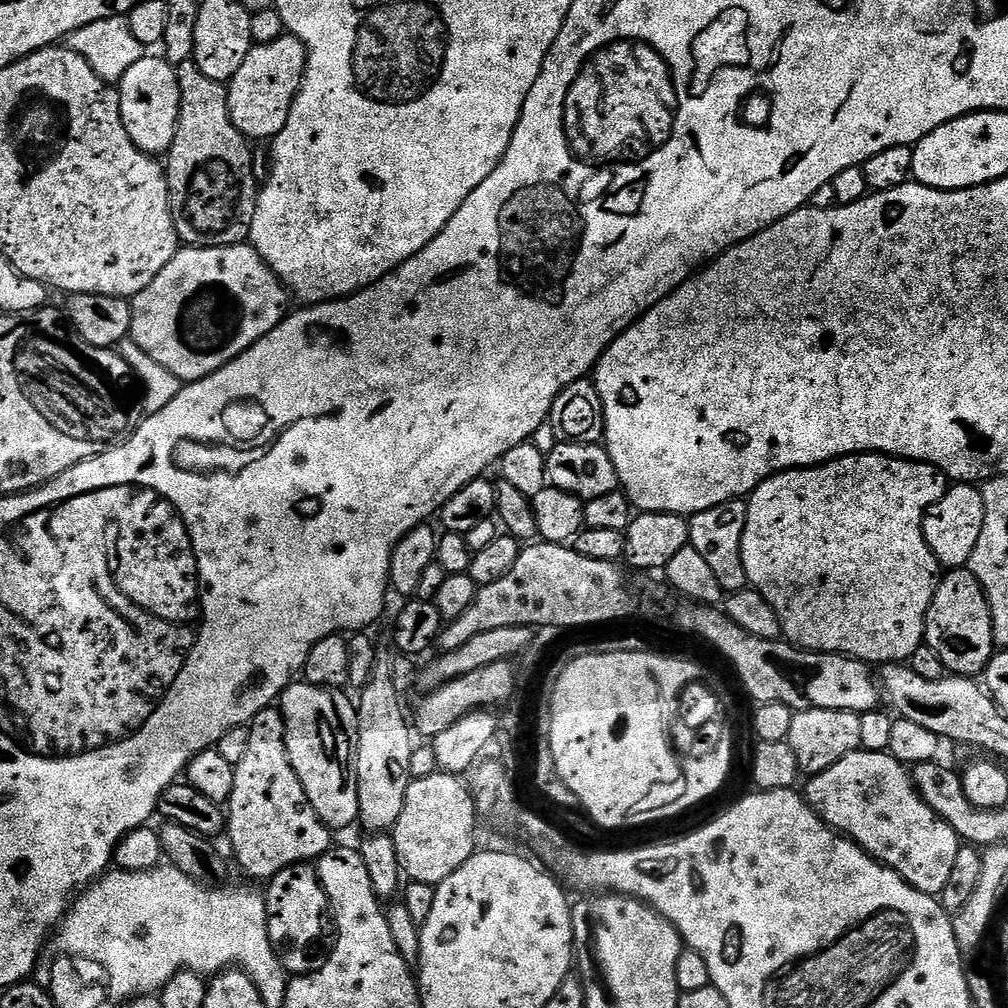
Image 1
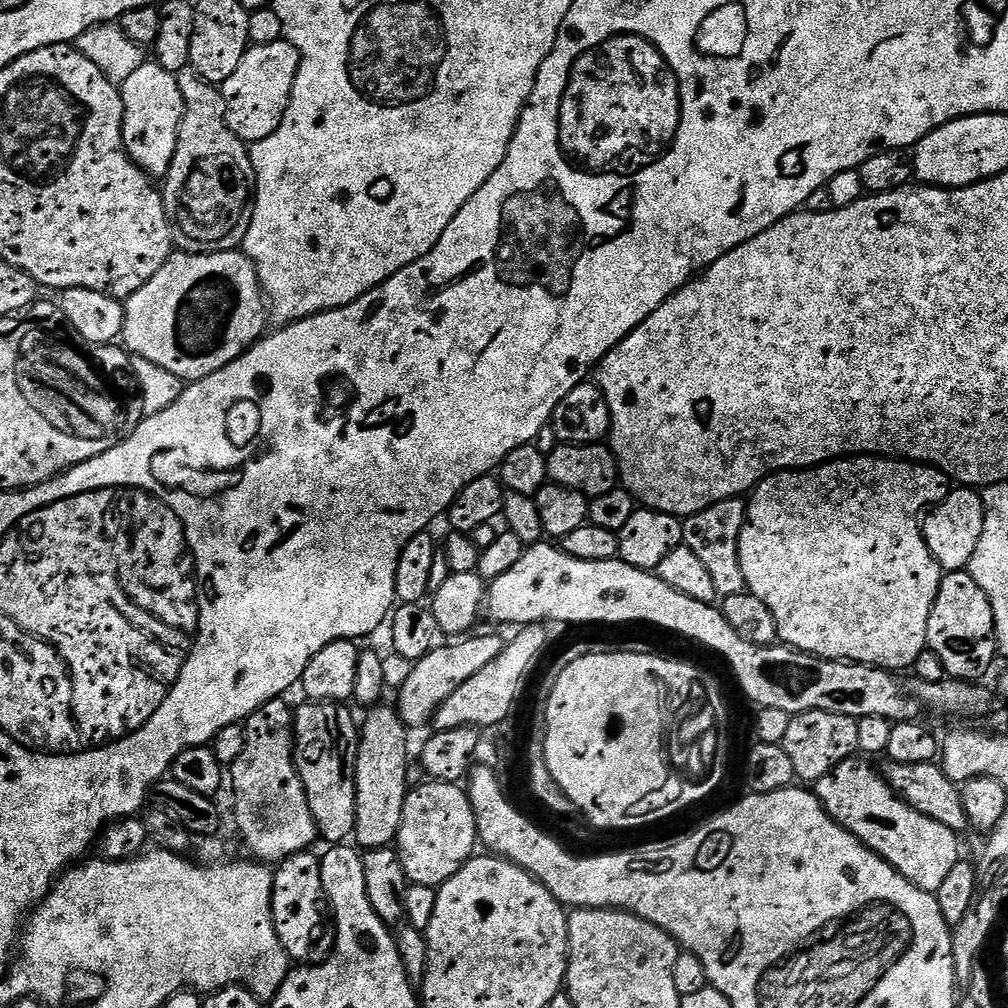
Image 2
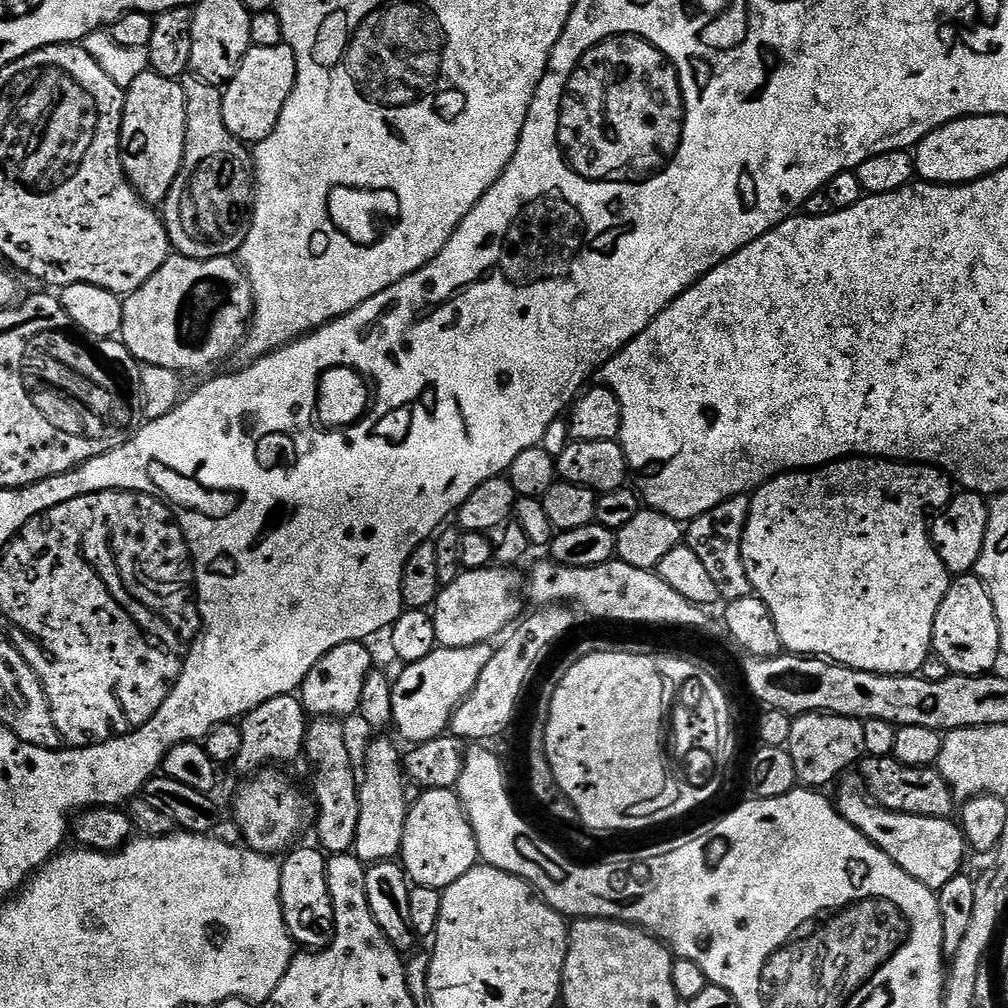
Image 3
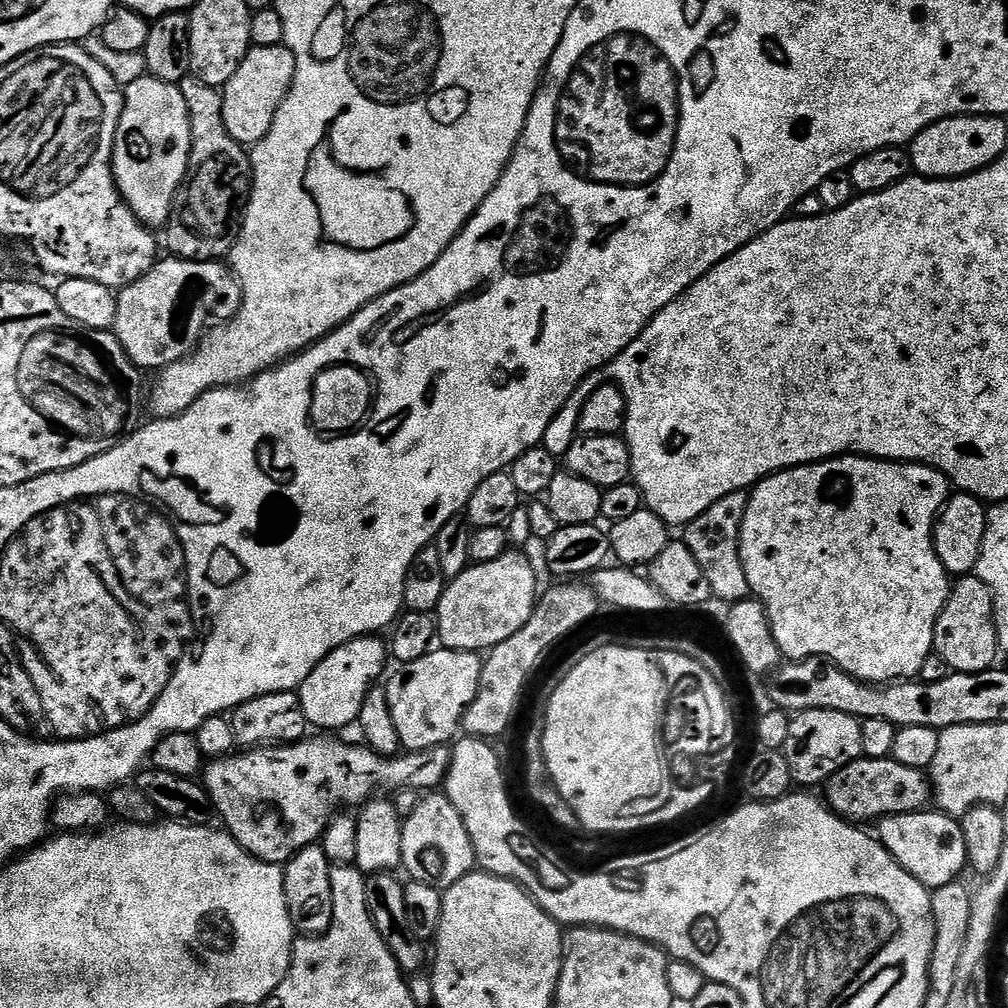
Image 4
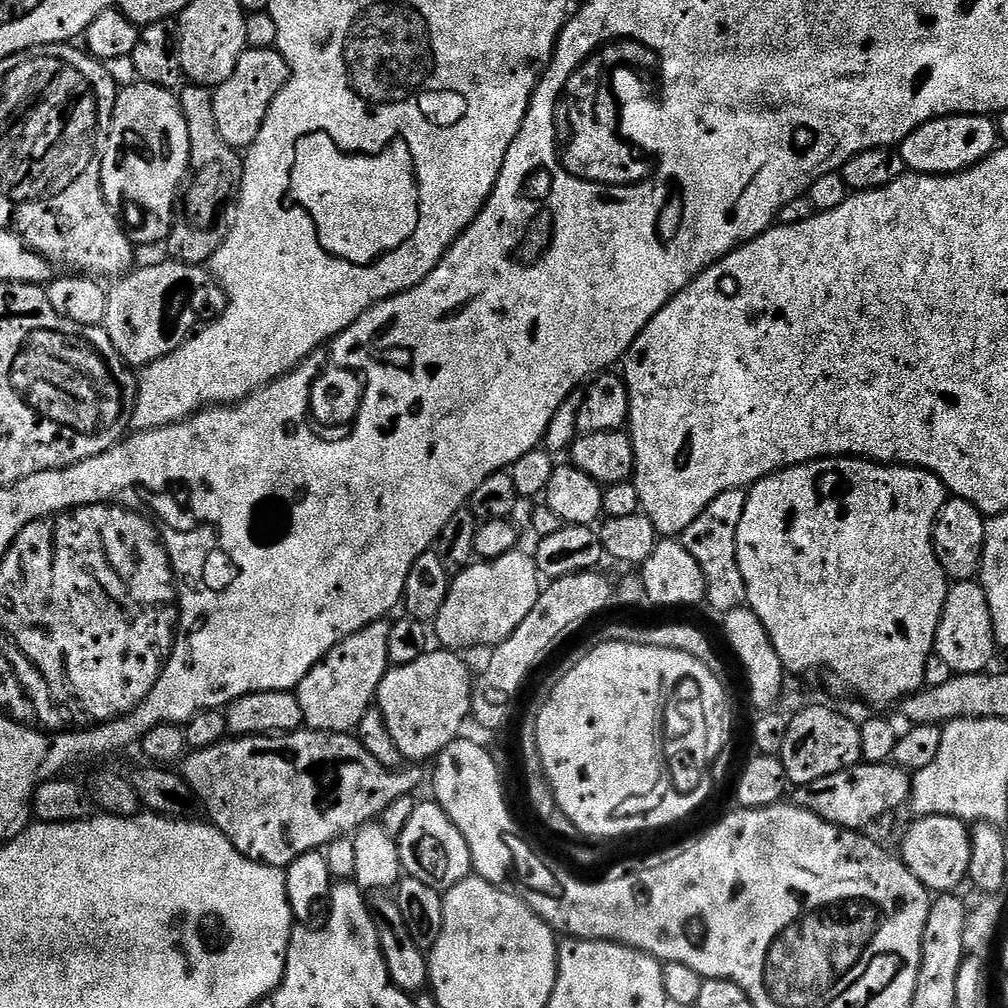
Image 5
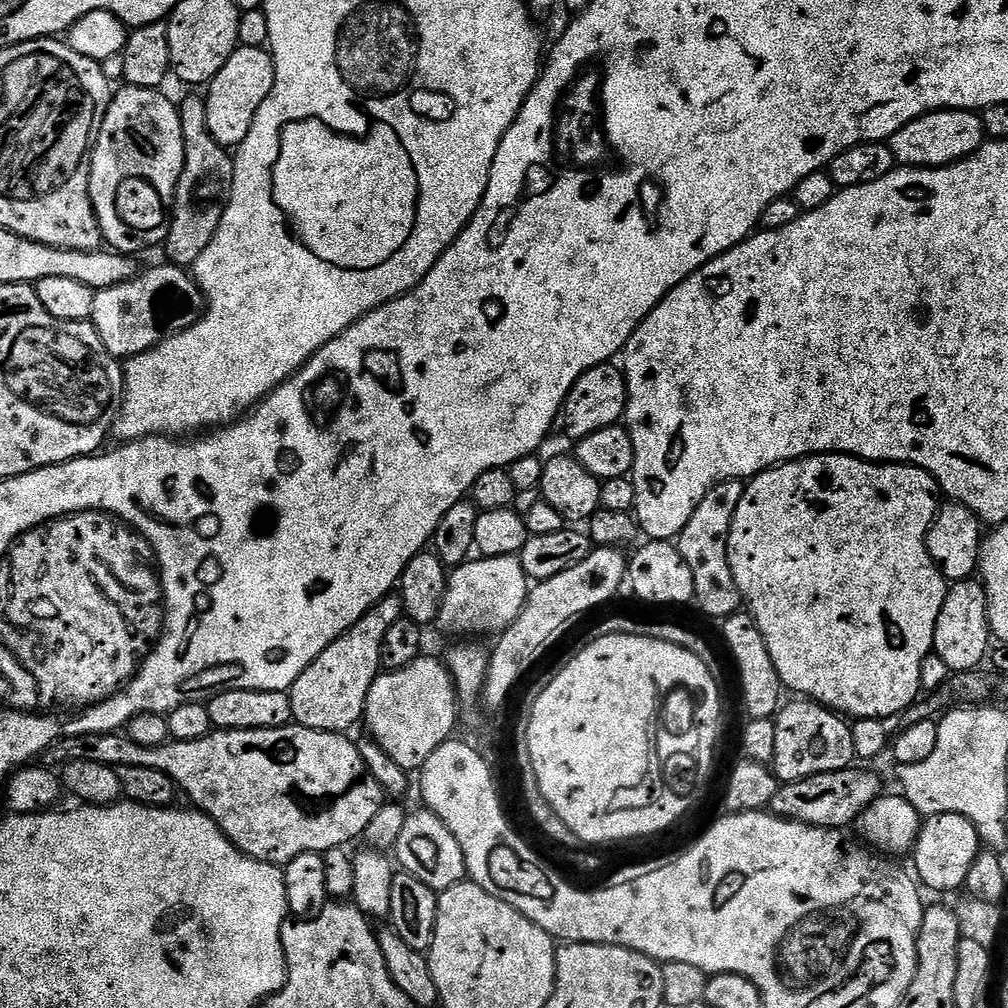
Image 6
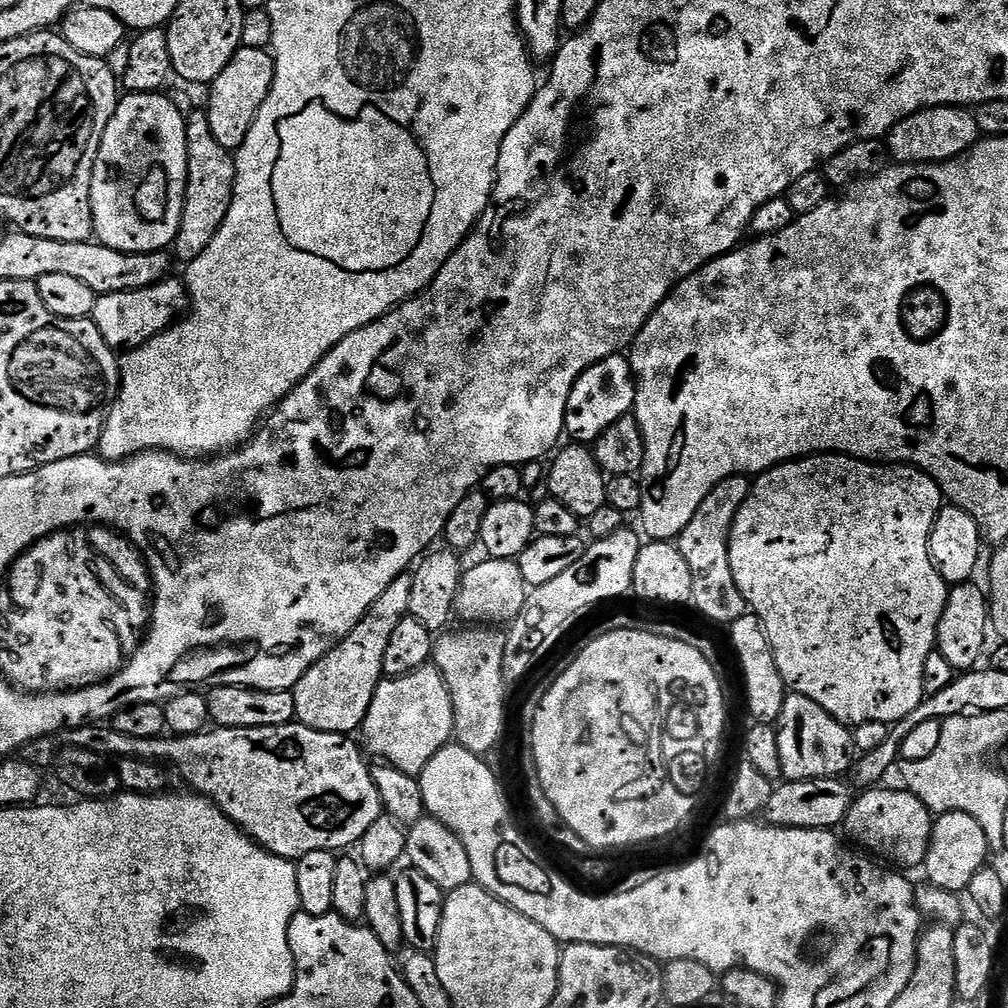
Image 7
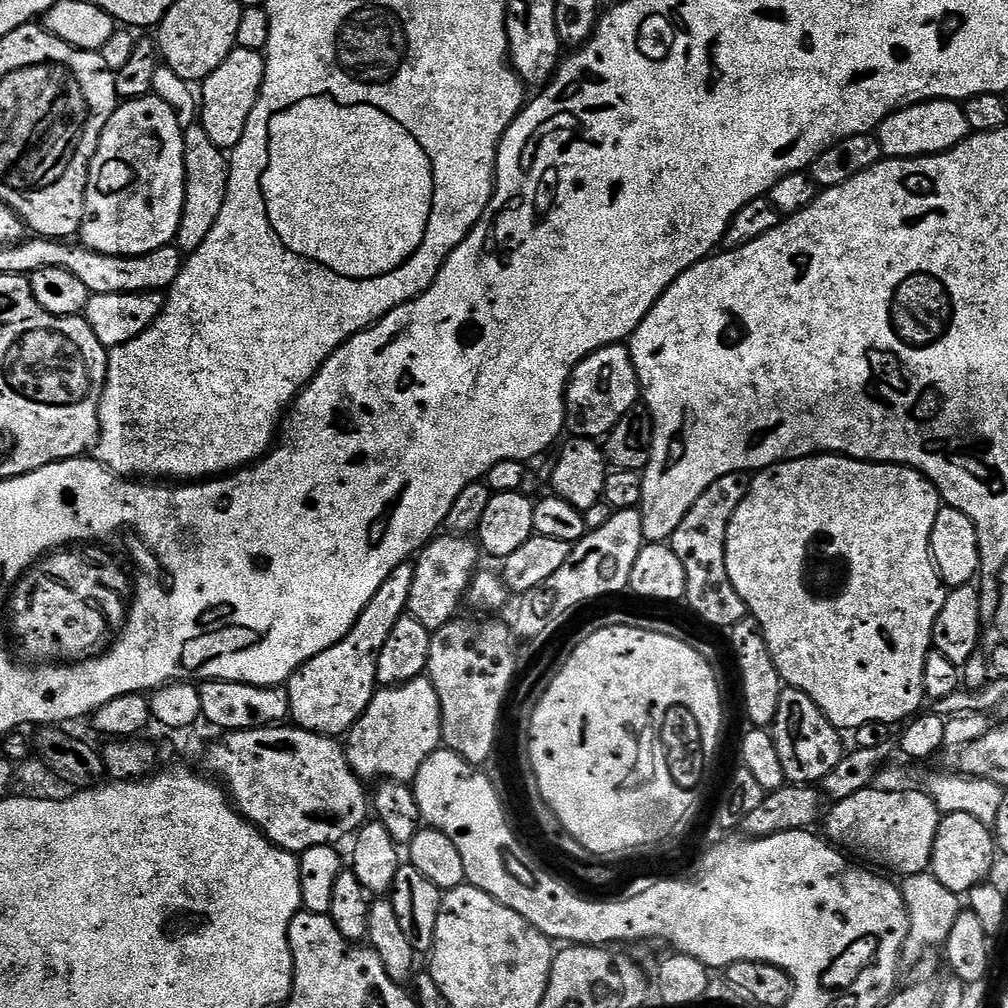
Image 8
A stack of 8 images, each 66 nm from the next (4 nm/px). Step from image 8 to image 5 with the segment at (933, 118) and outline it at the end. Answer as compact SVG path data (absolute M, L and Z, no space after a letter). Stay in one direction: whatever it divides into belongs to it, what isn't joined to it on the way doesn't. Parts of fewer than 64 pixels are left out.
M939 116L937 120L927 120L914 134L910 134L898 146L898 151L904 159L905 169L912 174L926 176L948 176L952 172L960 172L964 168L982 162L998 147L998 133L995 119L987 116Z

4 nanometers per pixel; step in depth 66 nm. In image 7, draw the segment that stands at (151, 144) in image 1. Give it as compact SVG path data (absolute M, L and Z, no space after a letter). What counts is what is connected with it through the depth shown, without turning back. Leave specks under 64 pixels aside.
M134 92L125 95L117 103L116 112L110 118L102 134L98 158L92 163L92 231L101 244L110 246L119 252L162 252L171 249L176 243L180 229L180 219L184 209L184 191L188 181L188 147L186 146L186 116L179 112L172 98L164 97L160 92Z

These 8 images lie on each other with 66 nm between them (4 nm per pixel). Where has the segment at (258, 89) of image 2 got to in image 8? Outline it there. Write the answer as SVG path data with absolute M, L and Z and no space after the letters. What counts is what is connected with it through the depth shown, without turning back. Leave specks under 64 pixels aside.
M235 47L231 54L204 79L198 88L198 123L210 134L210 142L214 146L231 150L242 142L242 134L246 134L246 122L250 122L250 114L260 97L262 82L266 74L264 52L255 52Z

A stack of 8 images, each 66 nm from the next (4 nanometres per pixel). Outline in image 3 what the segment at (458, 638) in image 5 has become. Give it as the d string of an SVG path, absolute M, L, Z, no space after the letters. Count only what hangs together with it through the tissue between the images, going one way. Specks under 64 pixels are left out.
M489 566L461 571L454 582L445 585L432 608L437 645L444 648L491 643L519 619L522 602L522 576L506 566Z

